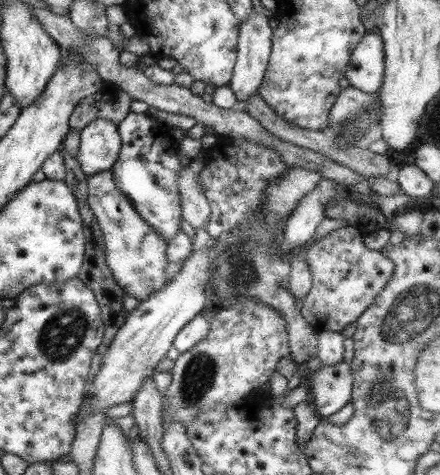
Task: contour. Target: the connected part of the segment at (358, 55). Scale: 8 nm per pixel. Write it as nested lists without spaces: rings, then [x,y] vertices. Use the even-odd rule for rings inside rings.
[[[363,35],[353,48],[345,72],[349,86],[366,94],[375,93],[382,84],[383,70],[383,42],[380,35]]]

